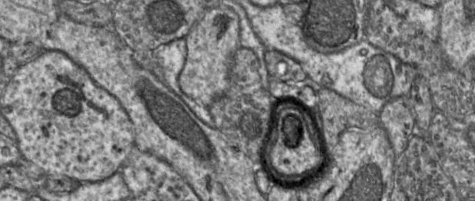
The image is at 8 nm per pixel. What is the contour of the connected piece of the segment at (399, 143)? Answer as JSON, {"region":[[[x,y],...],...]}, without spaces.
{"region":[[[408,96],[398,97],[386,103],[378,113],[378,120],[378,124],[386,131],[395,156],[399,156],[406,149],[410,137],[416,132],[415,118]]]}

